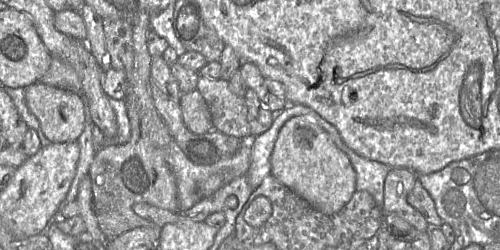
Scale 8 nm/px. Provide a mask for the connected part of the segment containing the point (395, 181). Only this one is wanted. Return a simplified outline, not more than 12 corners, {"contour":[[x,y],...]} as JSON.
{"contour":[[390,168],[383,213],[395,213],[417,231],[424,216],[407,201],[417,174]]}

